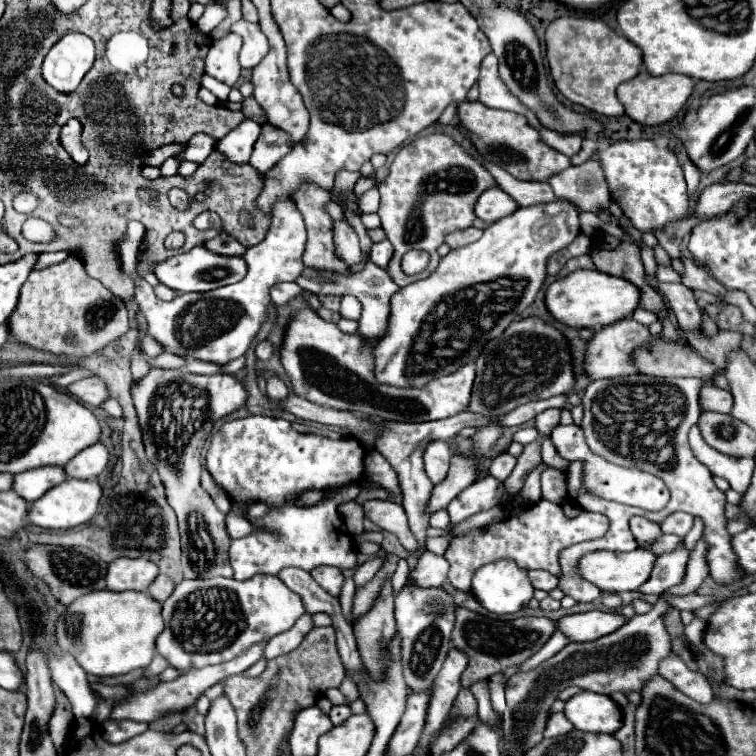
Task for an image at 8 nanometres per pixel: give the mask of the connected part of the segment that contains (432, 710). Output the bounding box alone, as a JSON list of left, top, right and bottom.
[418,648,468,748]

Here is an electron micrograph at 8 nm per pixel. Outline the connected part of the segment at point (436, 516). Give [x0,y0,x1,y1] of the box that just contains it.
[430,510,450,528]

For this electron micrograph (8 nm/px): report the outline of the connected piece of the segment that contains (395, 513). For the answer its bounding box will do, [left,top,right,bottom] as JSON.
[364,500,418,550]

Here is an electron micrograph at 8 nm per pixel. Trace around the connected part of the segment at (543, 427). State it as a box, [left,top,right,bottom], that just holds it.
[536,410,560,434]

